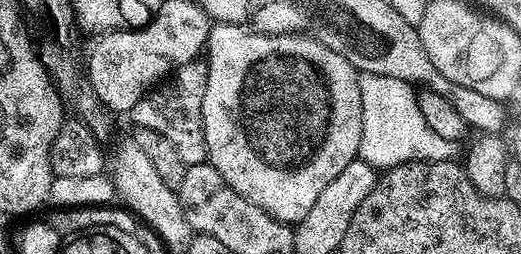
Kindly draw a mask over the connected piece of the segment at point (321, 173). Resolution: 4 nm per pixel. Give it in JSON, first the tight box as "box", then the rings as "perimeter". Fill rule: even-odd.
{"box":[201,23,361,223],"perimeter":[[[215,23],[210,26],[205,48],[205,64],[207,67],[207,82],[205,83],[204,99],[201,103],[201,119],[203,120],[203,139],[207,148],[207,161],[215,168],[219,174],[225,179],[225,183],[229,183],[229,187],[233,187],[233,191],[237,191],[245,199],[249,199],[249,203],[253,203],[257,207],[261,207],[271,217],[276,217],[279,221],[288,223],[297,223],[305,215],[305,211],[309,211],[309,207],[313,207],[317,195],[321,195],[321,191],[325,191],[325,187],[329,183],[333,183],[333,179],[337,179],[337,175],[341,175],[341,171],[345,171],[345,167],[349,167],[349,163],[356,160],[359,156],[359,148],[361,147],[361,87],[359,86],[360,74],[355,68],[348,63],[341,55],[337,55],[337,51],[333,51],[329,47],[322,45],[317,38],[304,35],[302,33],[256,33],[250,28],[242,25],[228,25],[226,23]]]}

